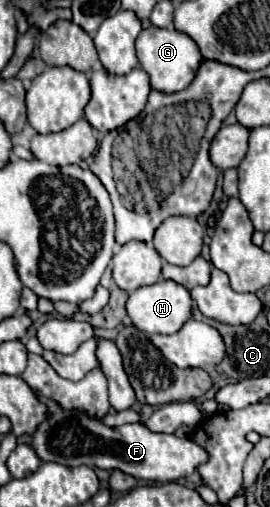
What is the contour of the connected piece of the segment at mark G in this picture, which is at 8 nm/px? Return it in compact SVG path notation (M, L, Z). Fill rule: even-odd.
M144 28L136 38L136 54L142 68L150 76L150 86L160 92L180 92L190 86L196 76L196 70L202 62L202 54L198 52L198 44L190 40L190 36L174 30L174 28Z

